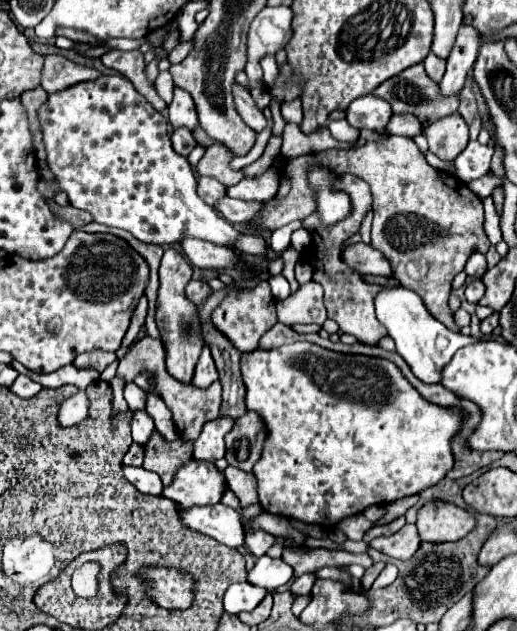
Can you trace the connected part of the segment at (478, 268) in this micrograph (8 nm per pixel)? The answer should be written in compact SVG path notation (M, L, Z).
M473 254L467 264L465 264L465 272L467 276L473 276L473 278L481 278L487 270L487 262L485 262L485 254Z

